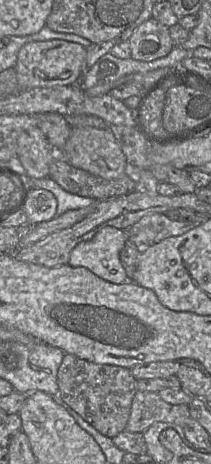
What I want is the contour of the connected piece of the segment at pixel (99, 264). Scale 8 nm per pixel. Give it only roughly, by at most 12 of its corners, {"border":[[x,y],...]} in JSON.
{"border":[[106,226],[77,244],[67,264],[113,284],[128,277],[120,261],[126,231]]}

